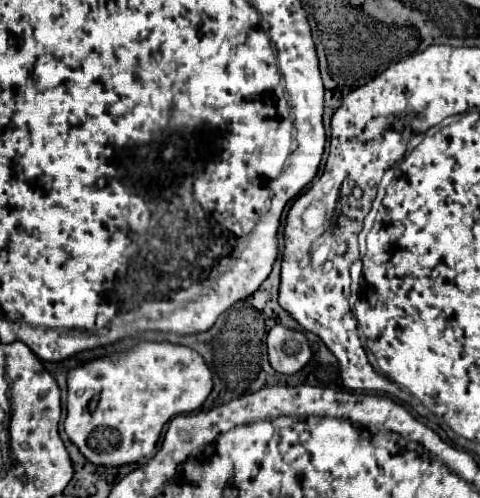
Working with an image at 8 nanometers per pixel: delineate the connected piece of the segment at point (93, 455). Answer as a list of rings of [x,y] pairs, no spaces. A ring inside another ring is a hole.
[[[142,341],[128,353],[114,353],[104,359],[94,359],[86,365],[74,367],[68,373],[68,417],[64,429],[70,441],[96,465],[128,465],[146,461],[152,457],[162,427],[178,413],[190,413],[198,409],[212,391],[212,373],[204,359],[180,345]],[[98,395],[94,411],[88,409],[90,401]]]

